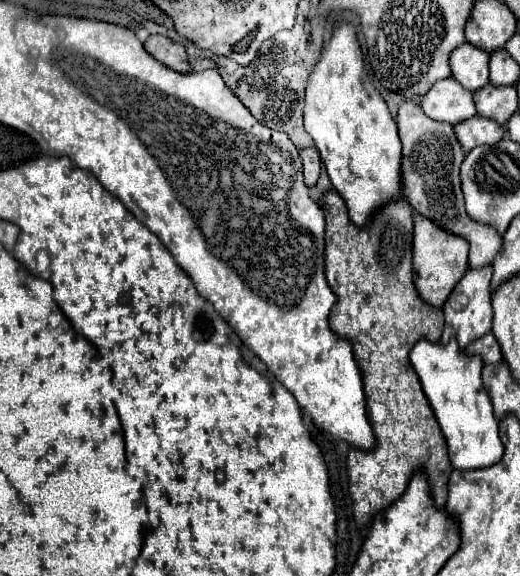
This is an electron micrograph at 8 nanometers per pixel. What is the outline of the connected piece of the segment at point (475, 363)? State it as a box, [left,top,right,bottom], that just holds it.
[409,339,503,469]

